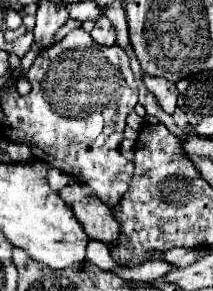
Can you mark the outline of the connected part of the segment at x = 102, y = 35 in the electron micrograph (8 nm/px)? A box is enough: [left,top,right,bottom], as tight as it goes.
[90,16,116,46]

